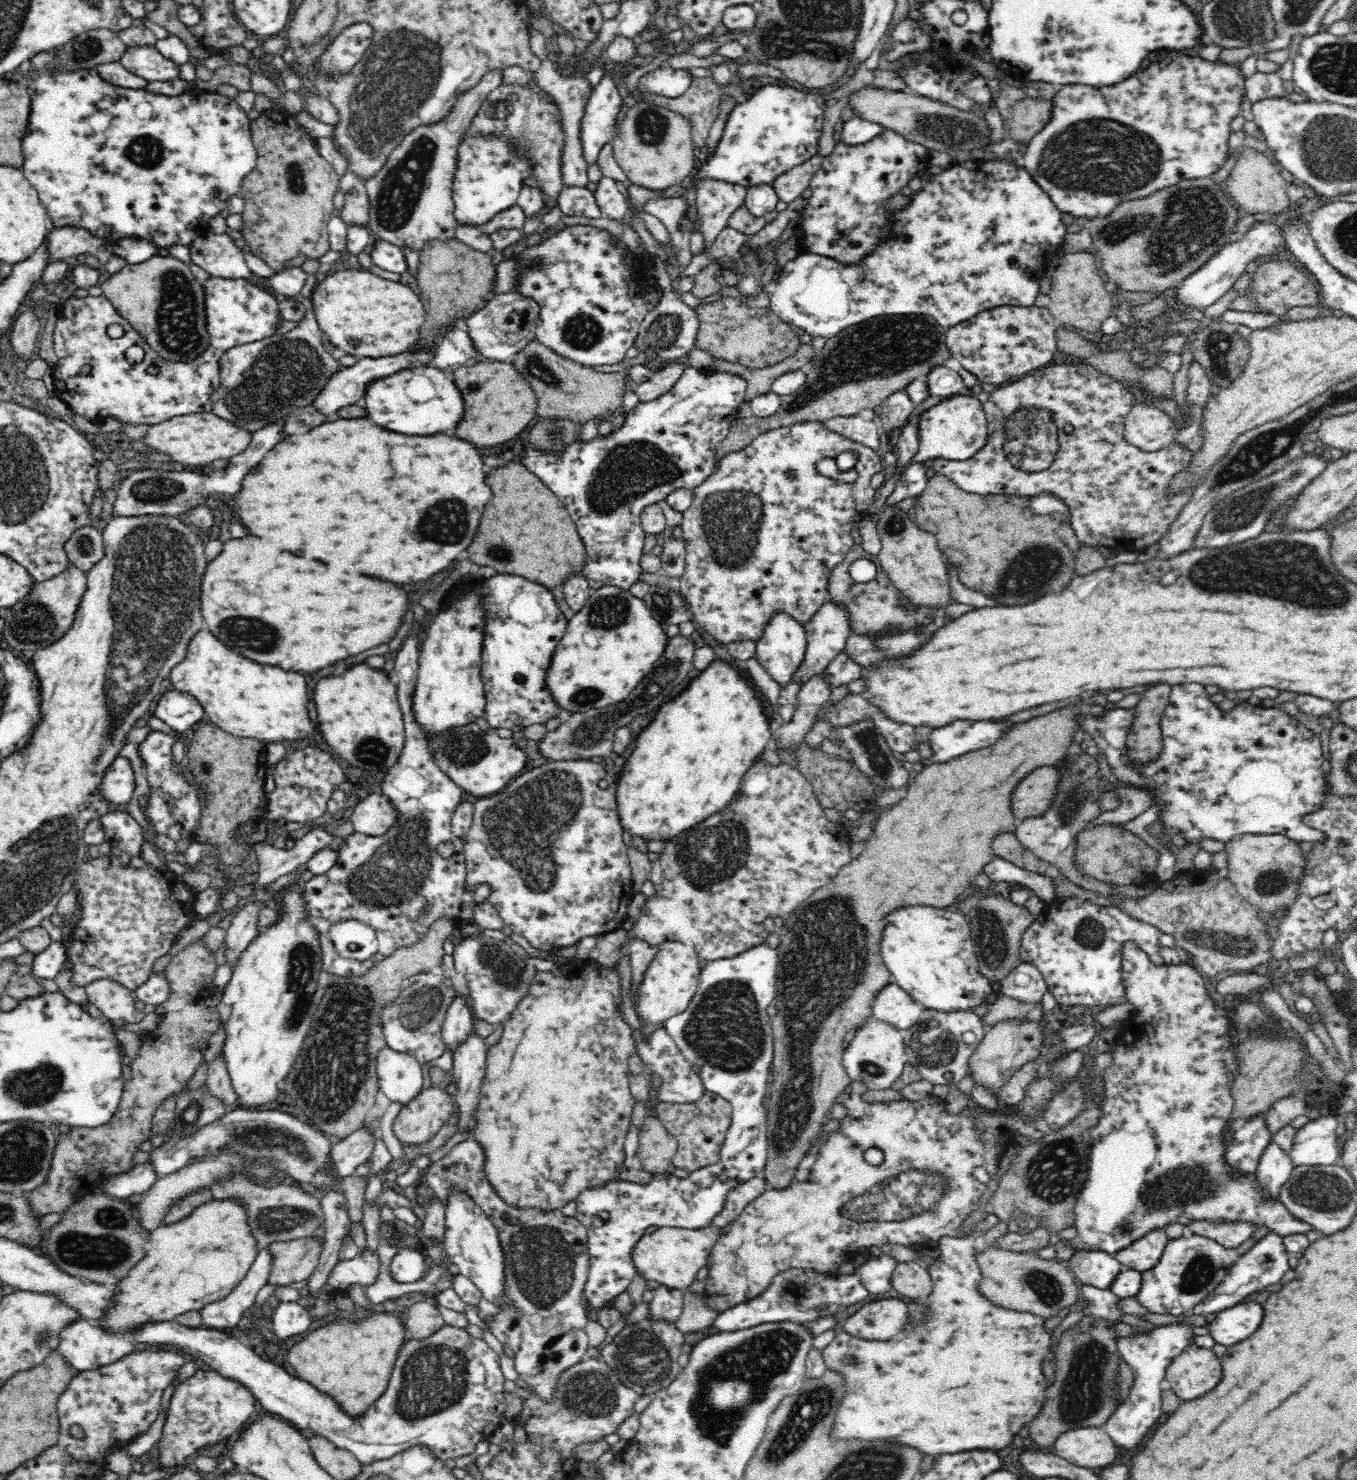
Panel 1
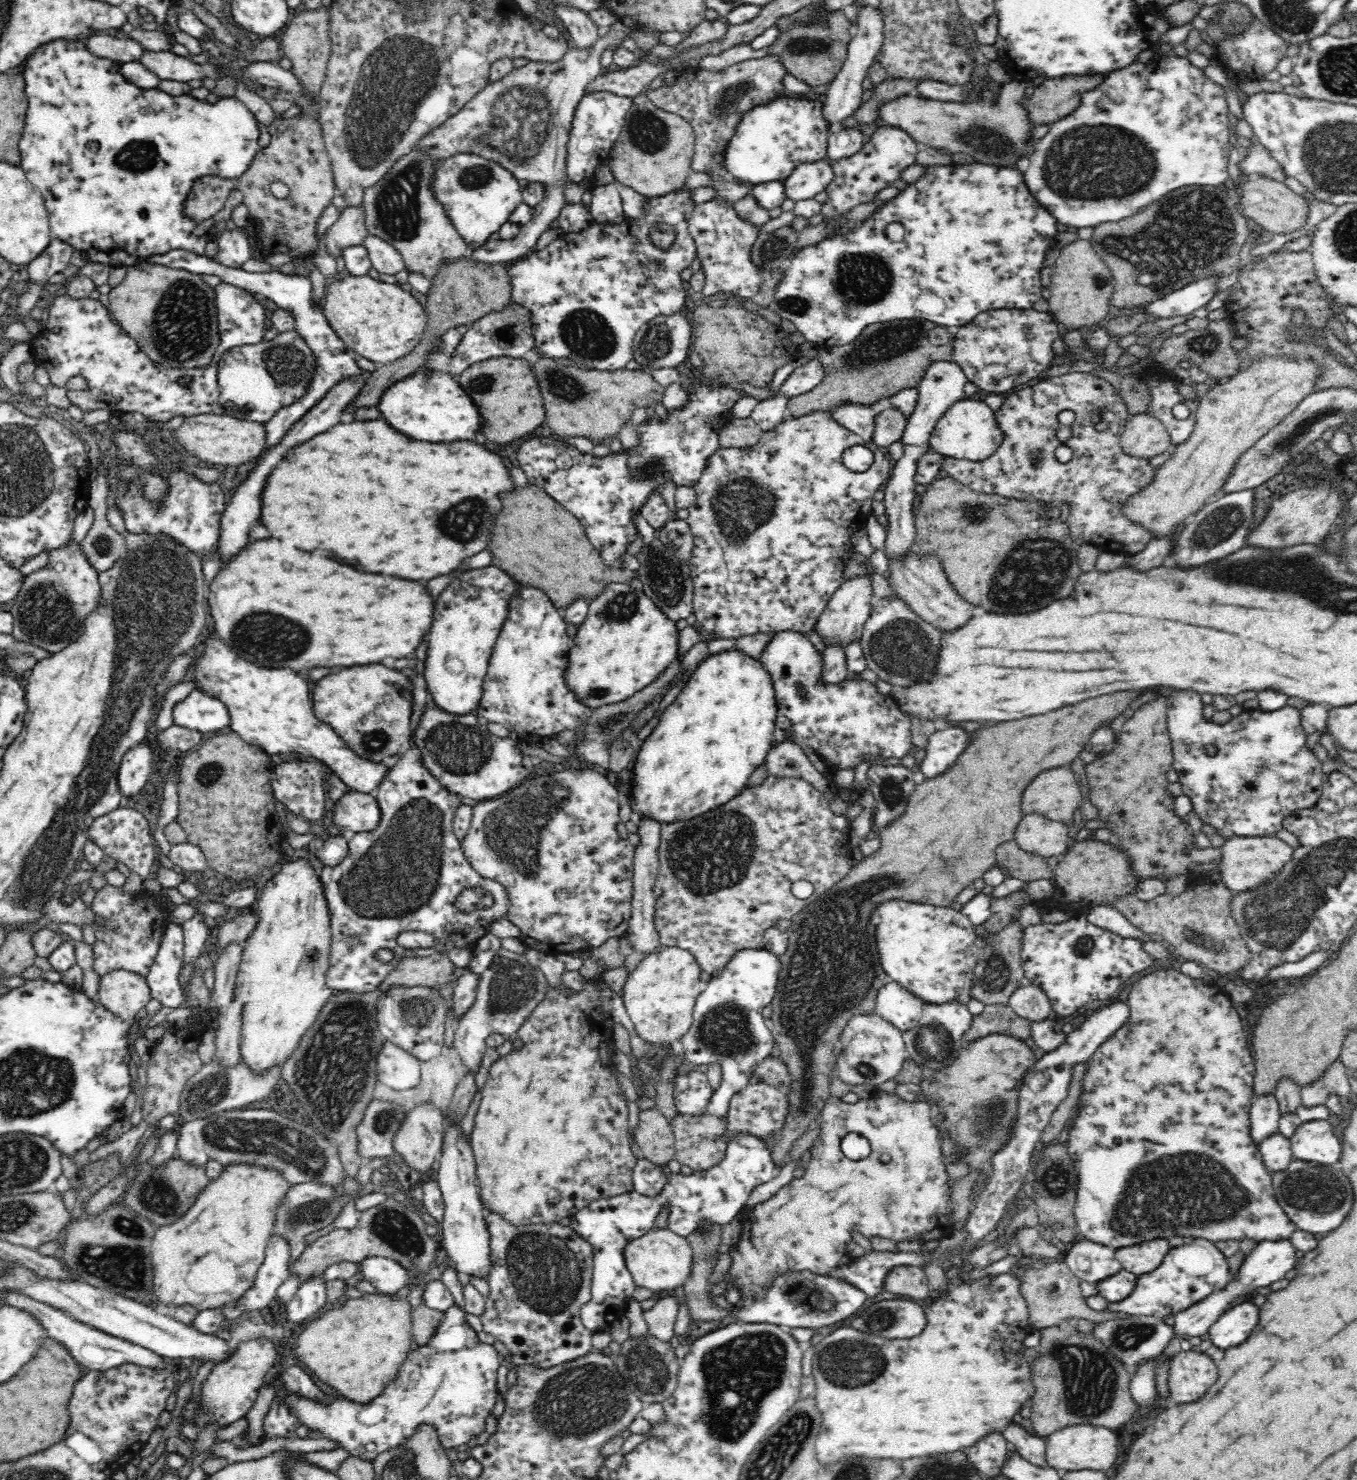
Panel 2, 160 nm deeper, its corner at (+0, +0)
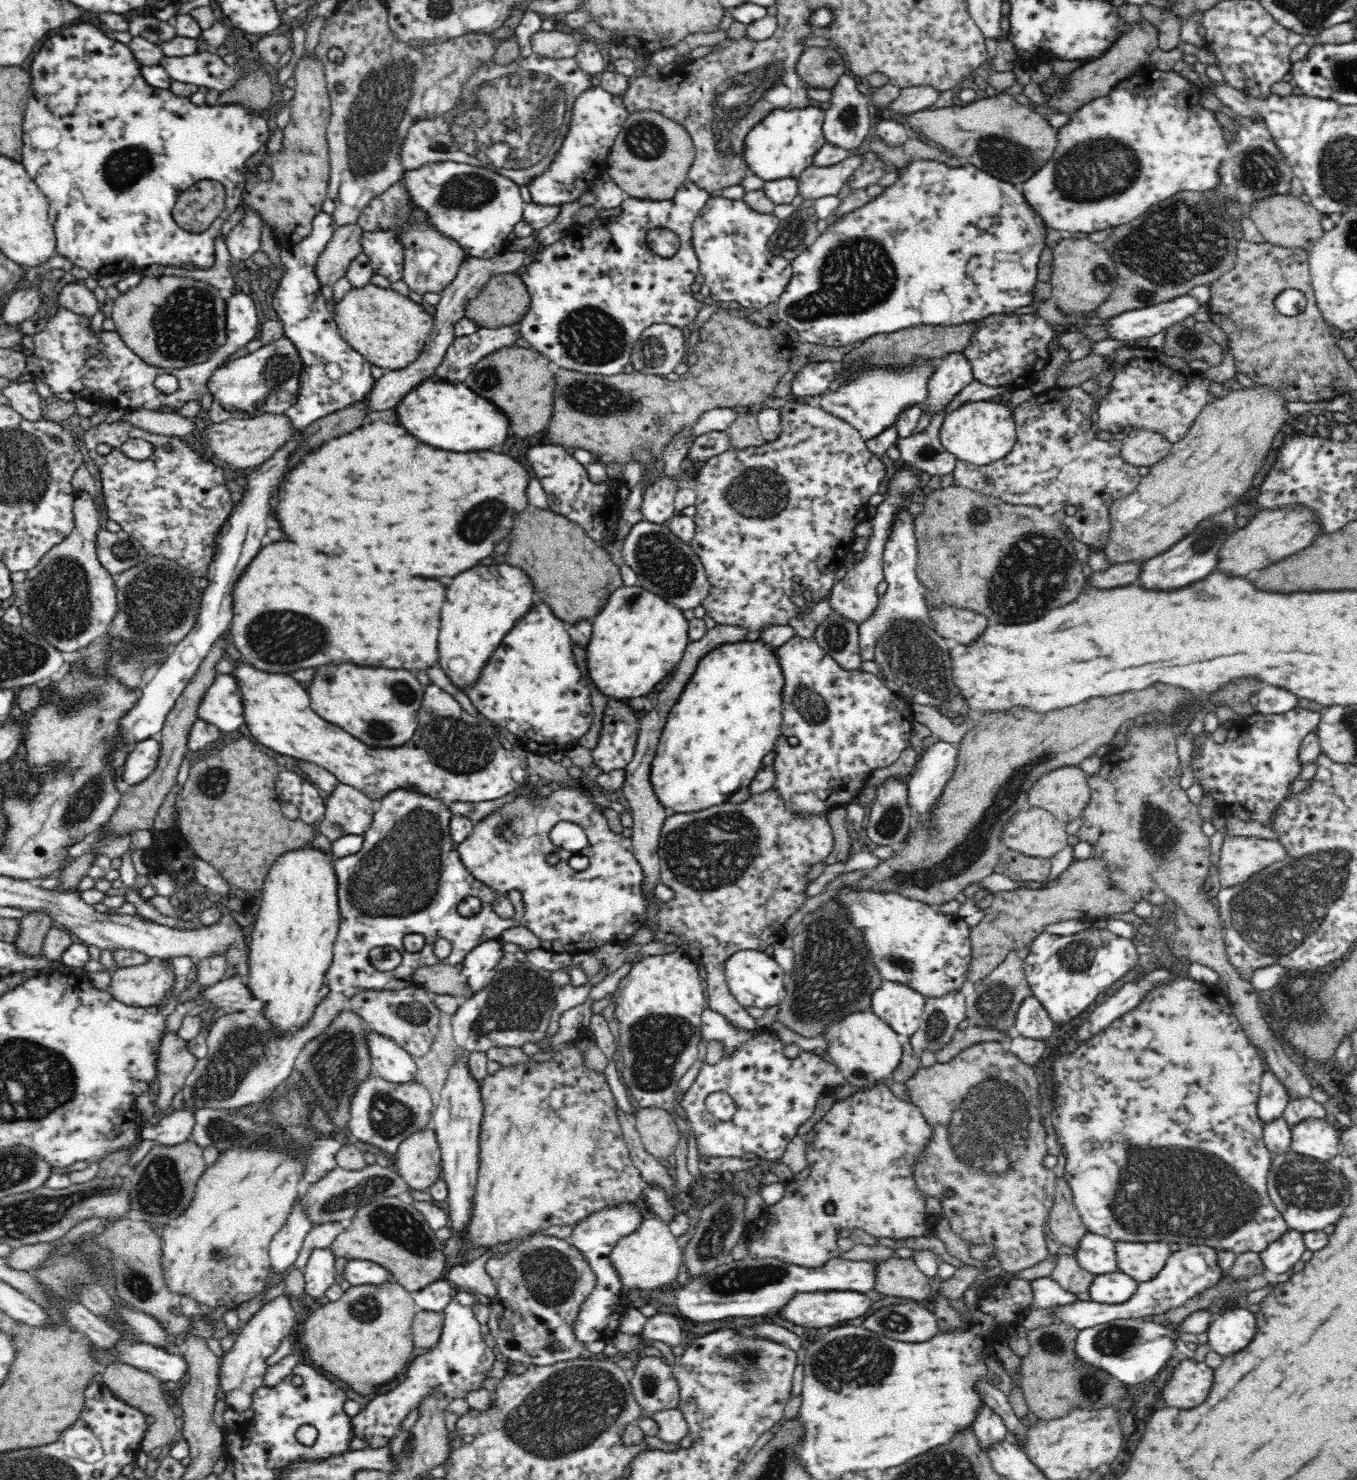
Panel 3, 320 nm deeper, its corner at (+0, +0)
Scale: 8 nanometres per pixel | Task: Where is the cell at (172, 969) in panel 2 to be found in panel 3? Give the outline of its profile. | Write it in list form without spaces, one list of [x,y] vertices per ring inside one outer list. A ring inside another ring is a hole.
[[[240,976],[226,977],[224,980],[202,990],[195,1000],[183,1004],[175,1004],[175,1011],[166,1018],[166,1033],[178,1032],[186,1014],[201,1015],[209,1010],[246,1011],[254,1010],[262,1013],[266,1003],[258,1000]]]

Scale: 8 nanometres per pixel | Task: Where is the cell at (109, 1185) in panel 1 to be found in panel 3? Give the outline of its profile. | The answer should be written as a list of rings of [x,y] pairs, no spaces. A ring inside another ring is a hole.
[[[183,1105],[156,1124],[146,1123],[140,1132],[140,1137],[144,1140],[157,1141],[164,1146],[176,1146],[190,1138],[195,1125],[193,1112],[194,1110],[189,1110]]]

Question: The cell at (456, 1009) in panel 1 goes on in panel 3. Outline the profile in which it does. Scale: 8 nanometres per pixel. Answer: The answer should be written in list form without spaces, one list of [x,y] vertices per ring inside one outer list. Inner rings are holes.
[[[500,938],[487,939],[464,958],[461,974],[465,975],[474,993],[492,982],[496,966],[504,960],[504,957],[508,957],[508,953],[503,951],[503,946],[504,942]]]

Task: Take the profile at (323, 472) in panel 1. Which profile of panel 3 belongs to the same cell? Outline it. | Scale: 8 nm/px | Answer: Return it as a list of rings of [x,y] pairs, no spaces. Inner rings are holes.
[[[374,422],[370,426],[362,426],[342,438],[334,438],[320,446],[318,450],[310,452],[308,456],[302,458],[302,462],[284,478],[284,484],[280,486],[278,494],[278,520],[282,524],[282,530],[290,536],[292,542],[296,542],[302,548],[314,548],[324,554],[360,554],[362,548],[368,550],[372,564],[378,570],[388,570],[388,572],[410,572],[414,576],[424,576],[424,578],[442,578],[450,576],[454,578],[456,574],[476,566],[480,560],[488,558],[496,544],[502,542],[502,538],[510,532],[512,520],[516,512],[522,512],[528,506],[528,496],[526,488],[530,482],[528,470],[516,462],[510,456],[496,454],[496,452],[464,452],[464,454],[454,454],[450,450],[434,450],[432,446],[426,446],[424,442],[418,442],[406,428],[402,426],[392,426],[384,422]]]

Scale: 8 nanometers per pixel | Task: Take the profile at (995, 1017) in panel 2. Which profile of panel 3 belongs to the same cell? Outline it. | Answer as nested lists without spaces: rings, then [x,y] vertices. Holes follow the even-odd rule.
[[[969,1025],[968,1028],[957,1031],[953,1035],[952,1040],[950,1040],[946,1046],[942,1046],[940,1050],[934,1052],[934,1056],[937,1063],[947,1063],[961,1050],[964,1050],[973,1044],[986,1041],[998,1041],[1007,1044],[1007,1041],[1010,1039],[1011,1037],[1007,1037],[1007,1035],[1002,1032]]]

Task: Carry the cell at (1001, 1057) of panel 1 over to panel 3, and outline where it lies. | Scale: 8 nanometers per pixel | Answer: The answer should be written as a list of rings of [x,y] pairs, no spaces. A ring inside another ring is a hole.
[[[986,1041],[973,1044],[964,1050],[961,1050],[954,1058],[951,1058],[947,1063],[935,1063],[928,1067],[920,1067],[910,1078],[905,1082],[908,1089],[908,1100],[914,1103],[922,1117],[926,1119],[926,1123],[930,1125],[931,1136],[927,1146],[922,1148],[922,1154],[918,1156],[918,1160],[911,1167],[912,1177],[916,1183],[916,1189],[920,1191],[920,1195],[927,1198],[936,1198],[939,1200],[943,1208],[943,1217],[948,1220],[951,1230],[958,1235],[962,1240],[965,1240],[970,1246],[976,1244],[986,1244],[993,1249],[993,1255],[999,1261],[997,1271],[1003,1276],[1030,1268],[1035,1264],[1039,1264],[1046,1260],[1049,1256],[1048,1246],[1046,1245],[1046,1224],[1049,1217],[1050,1209],[1055,1201],[1056,1181],[1054,1170],[1047,1168],[1044,1163],[1044,1158],[1048,1155],[1046,1147],[1046,1137],[1048,1132],[1052,1131],[1048,1119],[1042,1112],[1042,1086],[1038,1083],[1038,1078],[1034,1073],[1033,1066],[1024,1064],[1018,1057],[1014,1056],[1009,1051],[1007,1044],[998,1041]],[[944,1188],[954,1188],[956,1195],[948,1198],[944,1195]]]

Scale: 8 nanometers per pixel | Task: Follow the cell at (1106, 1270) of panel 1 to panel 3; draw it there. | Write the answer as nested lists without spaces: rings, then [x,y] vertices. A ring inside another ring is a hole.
[[[1087,1232],[1074,1255],[1079,1266],[1094,1274],[1113,1273],[1117,1268],[1115,1241],[1099,1234]]]

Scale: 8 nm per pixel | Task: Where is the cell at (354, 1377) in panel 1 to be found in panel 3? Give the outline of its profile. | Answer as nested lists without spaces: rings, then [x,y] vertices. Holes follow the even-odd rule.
[[[394,1280],[351,1286],[336,1301],[314,1305],[303,1325],[308,1356],[324,1370],[348,1383],[360,1395],[393,1381],[413,1359],[411,1328],[418,1312],[413,1294]]]

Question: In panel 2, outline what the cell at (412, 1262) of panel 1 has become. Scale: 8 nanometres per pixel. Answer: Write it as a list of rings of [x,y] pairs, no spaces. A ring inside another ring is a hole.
[[[368,1257],[358,1263],[361,1280],[367,1280],[380,1293],[410,1291],[410,1275],[400,1263],[384,1257]]]

